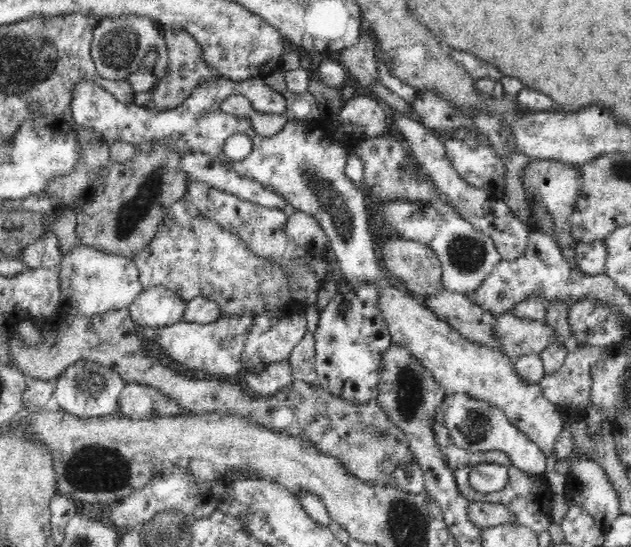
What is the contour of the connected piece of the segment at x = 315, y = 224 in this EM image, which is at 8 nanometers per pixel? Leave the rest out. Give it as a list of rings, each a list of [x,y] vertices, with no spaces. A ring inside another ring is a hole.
[[[296,210],[288,218],[287,231],[300,245],[311,252],[325,249],[329,245],[329,237],[320,220],[307,211]]]

